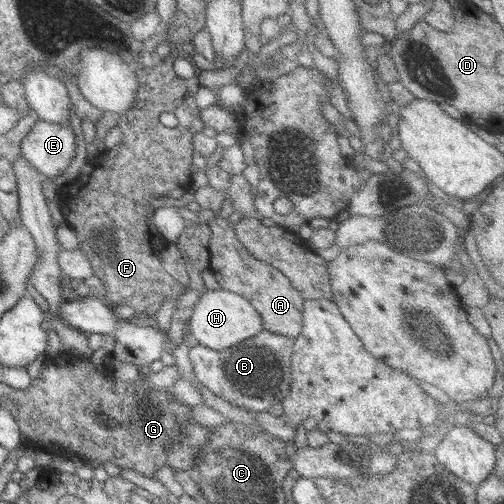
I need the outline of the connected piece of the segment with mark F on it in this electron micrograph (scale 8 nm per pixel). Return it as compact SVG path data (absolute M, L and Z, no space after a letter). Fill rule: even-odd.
M162 57L161 60L157 60L157 63L154 66L147 66L140 70L139 75L141 77L142 85L139 87L137 92L137 101L135 102L135 107L132 110L129 110L127 114L120 115L117 126L120 127L122 131L122 140L120 144L113 146L112 148L106 149L104 152L101 152L98 156L95 156L92 159L88 159L85 162L85 166L80 171L80 174L75 180L72 180L70 183L65 182L64 186L60 187L58 199L63 204L63 216L65 218L68 227L72 229L77 235L79 243L79 248L82 253L86 254L90 265L92 266L92 271L94 276L98 277L102 281L101 288L101 298L107 304L108 307L116 308L118 305L126 305L132 308L135 312L135 317L141 321L141 323L153 322L153 319L156 316L158 310L162 306L162 303L166 299L177 299L183 293L187 292L187 288L184 288L182 284L178 284L174 278L168 272L165 272L162 268L162 264L159 260L160 250L166 246L166 241L161 237L158 230L155 228L155 225L152 224L152 214L154 215L155 209L152 207L152 202L156 199L162 199L163 196L170 196L170 198L181 198L184 194L191 190L191 176L190 168L193 166L193 136L202 131L205 127L201 116L199 115L200 109L196 106L194 95L196 91L201 87L196 80L193 79L183 79L178 77L173 70L173 67L170 63L165 63ZM161 112L172 112L177 117L178 125L174 128L169 128L162 123L160 123L158 117Z

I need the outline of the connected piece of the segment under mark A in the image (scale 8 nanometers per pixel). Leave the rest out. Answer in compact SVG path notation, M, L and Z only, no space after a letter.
M215 216L207 222L210 228L210 243L206 267L211 270L220 289L232 292L248 300L259 312L263 322L263 330L296 338L302 330L303 299L300 293L278 268L270 266L252 256L238 241L236 231L230 226L228 218Z

